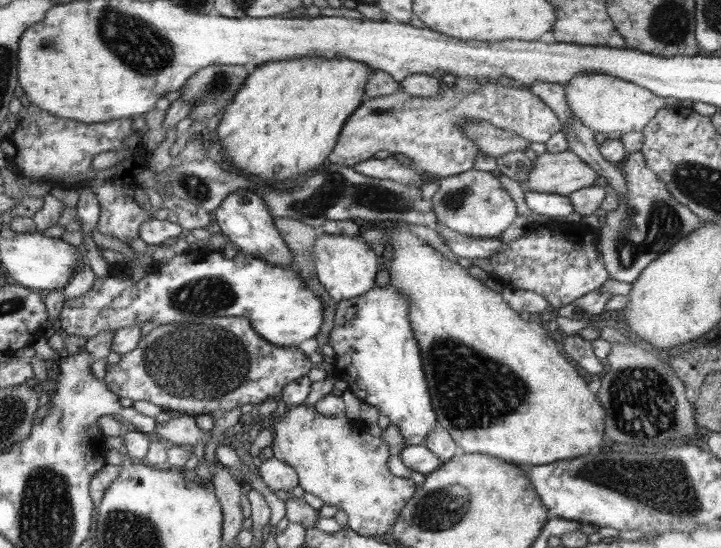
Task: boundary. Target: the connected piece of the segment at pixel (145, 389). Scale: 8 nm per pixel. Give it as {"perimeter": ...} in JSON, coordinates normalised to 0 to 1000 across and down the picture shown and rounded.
{"perimeter":[[[264,573],[264,584],[218,595],[193,620],[191,631],[168,651],[164,664],[148,668],[146,701],[164,723],[180,730],[201,730],[225,746],[272,759],[298,748],[319,748],[337,737],[366,735],[387,726],[390,715],[408,693],[426,686],[436,672],[427,653],[430,631],[397,633],[374,628],[336,577],[288,577]]]}

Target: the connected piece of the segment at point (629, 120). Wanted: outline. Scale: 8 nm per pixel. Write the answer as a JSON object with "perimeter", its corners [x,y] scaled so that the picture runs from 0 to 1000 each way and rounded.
{"perimeter":[[[832,131],[802,135],[784,151],[782,161],[793,210],[827,243],[859,241],[867,246],[871,241],[892,241],[917,197],[929,195],[921,177],[902,168],[902,162]]]}

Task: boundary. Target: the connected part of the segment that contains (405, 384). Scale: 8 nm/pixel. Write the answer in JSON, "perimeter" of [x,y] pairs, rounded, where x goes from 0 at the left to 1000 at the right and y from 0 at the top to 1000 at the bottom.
{"perimeter":[[[541,518],[530,524],[519,522],[519,527],[492,546],[469,549],[463,591],[454,626],[466,644],[459,657],[463,666],[462,686],[483,697],[481,712],[492,719],[501,734],[521,743],[527,757],[540,763],[541,774],[552,777],[563,812],[583,814],[595,799],[603,779],[609,777],[606,750],[585,675],[585,648],[566,584],[567,549],[569,542],[563,542],[563,535],[555,535],[551,522]]]}

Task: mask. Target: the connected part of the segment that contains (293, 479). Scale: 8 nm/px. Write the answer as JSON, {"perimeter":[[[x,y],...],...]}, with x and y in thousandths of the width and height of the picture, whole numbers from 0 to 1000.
{"perimeter":[[[361,836],[356,841],[355,858],[366,883],[379,898],[383,894],[402,896],[415,887],[412,861],[401,847],[388,843],[384,836]]]}

